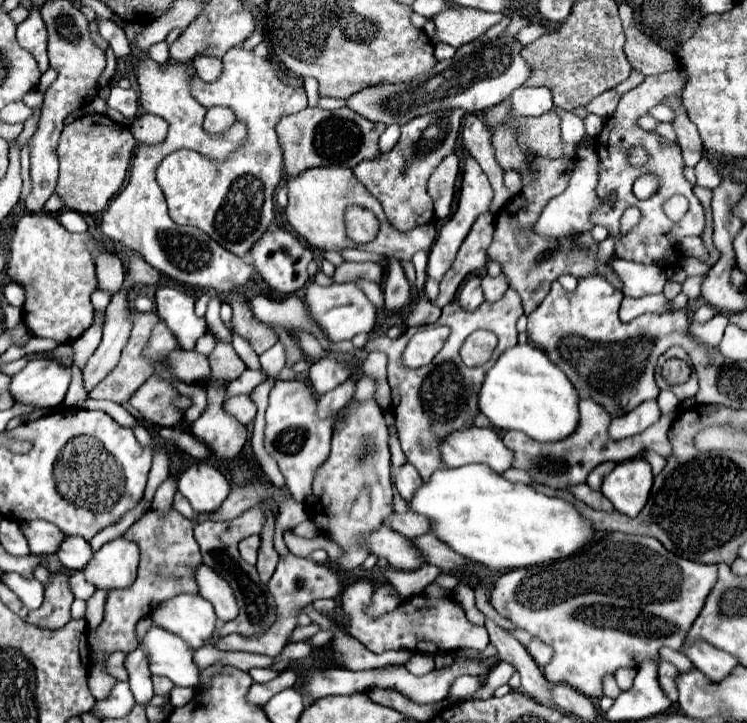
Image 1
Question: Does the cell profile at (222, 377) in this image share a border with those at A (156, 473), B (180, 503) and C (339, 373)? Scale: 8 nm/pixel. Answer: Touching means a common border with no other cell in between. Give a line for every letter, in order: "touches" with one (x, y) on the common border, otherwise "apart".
A: apart
B: apart
C: apart

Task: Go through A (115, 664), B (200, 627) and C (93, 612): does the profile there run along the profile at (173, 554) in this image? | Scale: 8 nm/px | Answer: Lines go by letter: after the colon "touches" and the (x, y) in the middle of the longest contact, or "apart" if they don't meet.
A: touches (118, 651)
B: touches (172, 598)
C: touches (103, 613)

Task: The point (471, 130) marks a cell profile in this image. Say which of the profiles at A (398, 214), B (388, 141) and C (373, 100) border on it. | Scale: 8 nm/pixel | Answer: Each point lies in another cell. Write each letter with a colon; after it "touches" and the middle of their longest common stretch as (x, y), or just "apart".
A: touches (461, 122)
B: apart
C: touches (471, 112)

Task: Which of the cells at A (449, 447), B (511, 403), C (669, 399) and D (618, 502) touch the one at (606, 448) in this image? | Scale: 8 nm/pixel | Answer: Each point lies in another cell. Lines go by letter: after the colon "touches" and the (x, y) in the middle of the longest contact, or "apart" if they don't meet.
A: touches (508, 448)
B: touches (549, 441)
C: touches (668, 413)
D: touches (629, 458)

